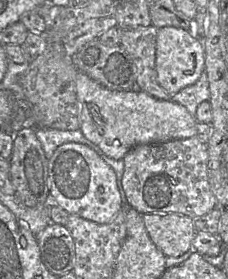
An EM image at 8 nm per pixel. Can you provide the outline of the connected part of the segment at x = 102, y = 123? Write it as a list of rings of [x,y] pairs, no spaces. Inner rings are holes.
[[[80,71],[75,83],[80,105],[79,130],[114,160],[124,159],[138,145],[187,139],[197,134],[197,120],[179,103],[159,100],[143,91],[110,90]]]

